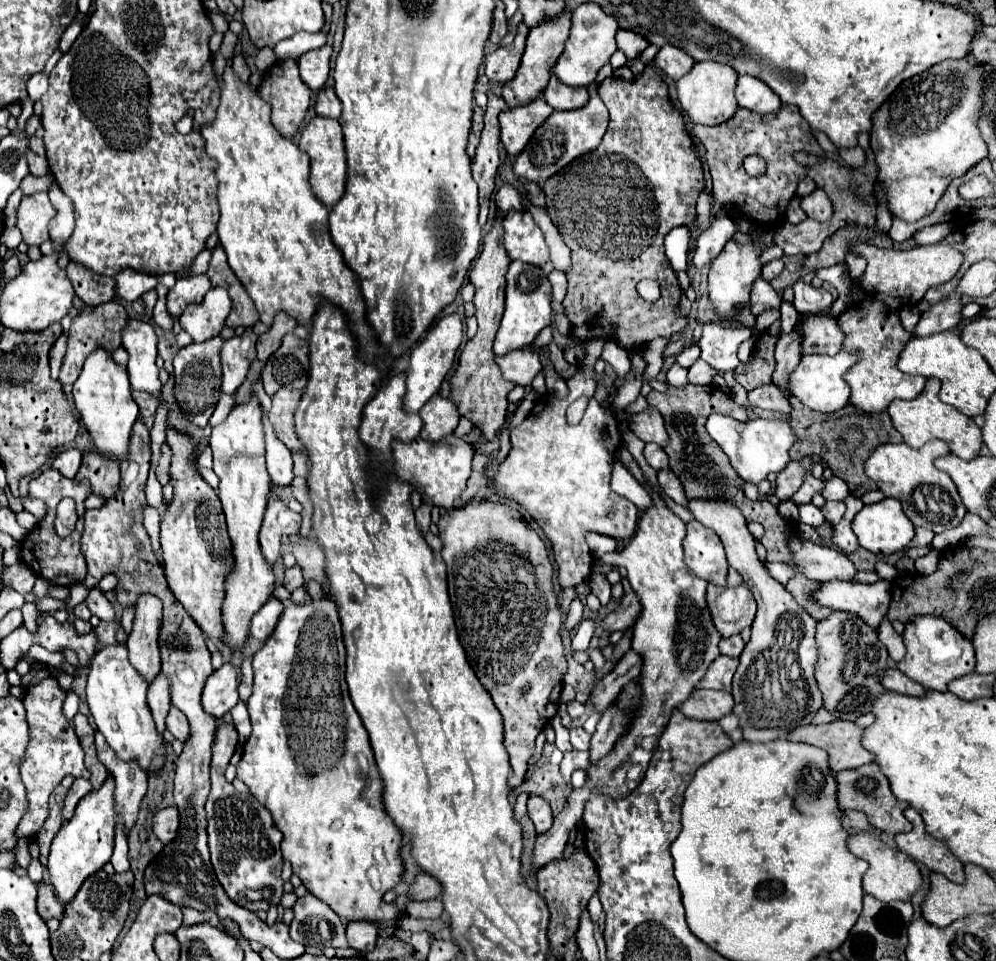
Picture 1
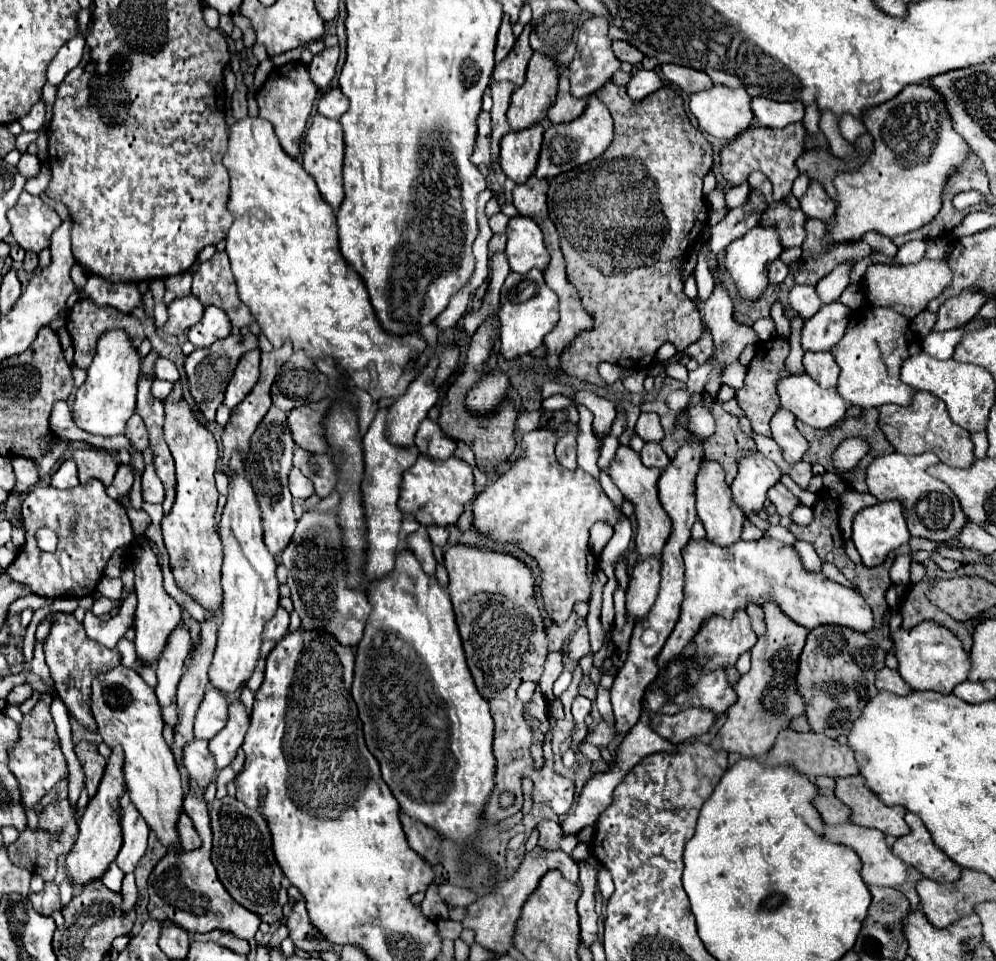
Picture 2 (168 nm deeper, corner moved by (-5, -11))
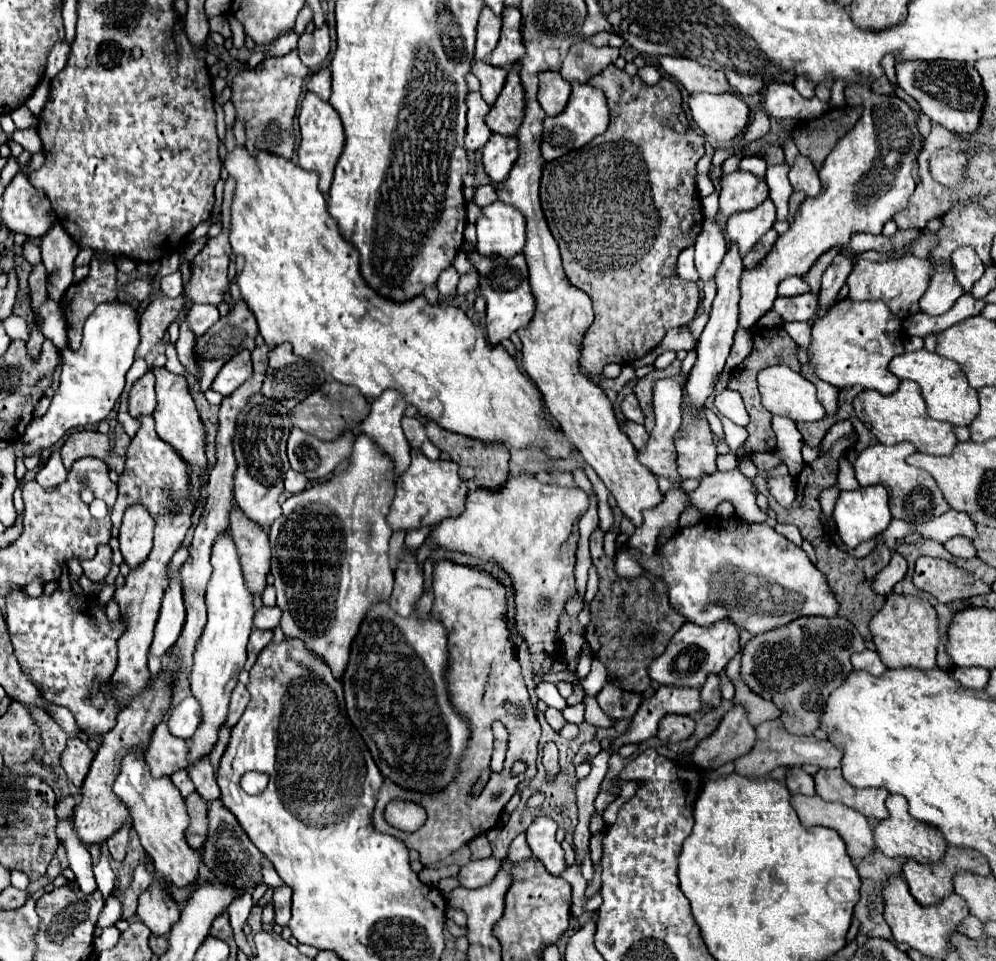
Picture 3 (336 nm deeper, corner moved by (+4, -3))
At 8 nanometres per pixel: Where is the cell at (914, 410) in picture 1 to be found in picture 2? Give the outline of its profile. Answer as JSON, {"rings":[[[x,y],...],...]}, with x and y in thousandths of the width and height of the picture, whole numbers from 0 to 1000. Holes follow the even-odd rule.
{"rings":[[[921,408],[915,422],[885,422],[883,427],[883,443],[889,450],[891,458],[905,472],[927,472],[937,470],[945,481],[957,487],[973,487],[979,479],[975,452],[959,443],[949,427],[949,420],[933,408]]]}

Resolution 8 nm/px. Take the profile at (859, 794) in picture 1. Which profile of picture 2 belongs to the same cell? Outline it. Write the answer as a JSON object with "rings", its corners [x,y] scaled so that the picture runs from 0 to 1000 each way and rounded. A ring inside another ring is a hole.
{"rings":[[[850,807],[840,810],[838,828],[856,843],[856,855],[866,862],[885,864],[889,870],[909,870],[913,868],[913,860],[909,855],[909,841],[907,839],[891,839],[887,832],[870,818],[868,810]]]}

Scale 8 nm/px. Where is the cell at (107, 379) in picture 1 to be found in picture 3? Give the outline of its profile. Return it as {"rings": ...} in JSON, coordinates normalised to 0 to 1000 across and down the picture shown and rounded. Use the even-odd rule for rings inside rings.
{"rings":[[[104,314],[100,316],[84,337],[84,352],[78,364],[64,362],[60,402],[52,414],[48,429],[40,435],[32,435],[22,452],[22,475],[34,475],[42,468],[52,466],[68,447],[98,441],[114,425],[116,416],[124,406],[124,391],[135,377],[135,368],[141,358],[139,325],[127,314]]]}

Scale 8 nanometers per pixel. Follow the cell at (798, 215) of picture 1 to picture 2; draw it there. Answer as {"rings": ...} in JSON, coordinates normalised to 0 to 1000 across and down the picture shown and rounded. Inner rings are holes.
{"rings":[[[820,229],[808,231],[808,252],[804,256],[806,266],[800,273],[798,281],[798,296],[818,298],[826,287],[830,287],[840,275],[848,275],[854,271],[864,271],[874,264],[874,256],[866,250],[862,252],[848,252],[848,254],[834,254],[826,258],[828,248],[828,233]]]}

